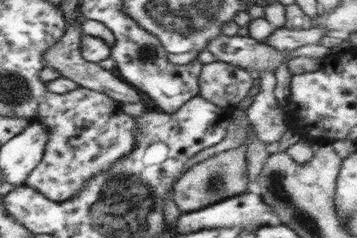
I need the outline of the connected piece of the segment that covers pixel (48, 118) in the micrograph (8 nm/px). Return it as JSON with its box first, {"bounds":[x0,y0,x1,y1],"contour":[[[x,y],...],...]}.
{"bounds":[23,86,137,201],"contour":[[[80,86],[63,94],[45,92],[35,119],[49,129],[48,141],[42,160],[23,185],[35,188],[51,201],[67,201],[95,175],[109,171],[117,161],[129,156],[136,149],[137,122],[121,110],[121,105],[105,93]]]}

